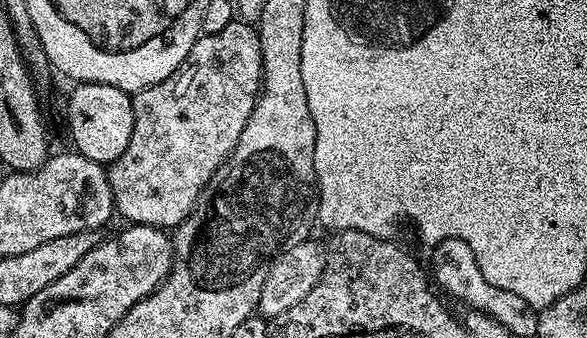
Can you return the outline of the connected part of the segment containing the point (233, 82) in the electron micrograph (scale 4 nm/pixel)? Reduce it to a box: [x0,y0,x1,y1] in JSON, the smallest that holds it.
[107,20,261,226]

